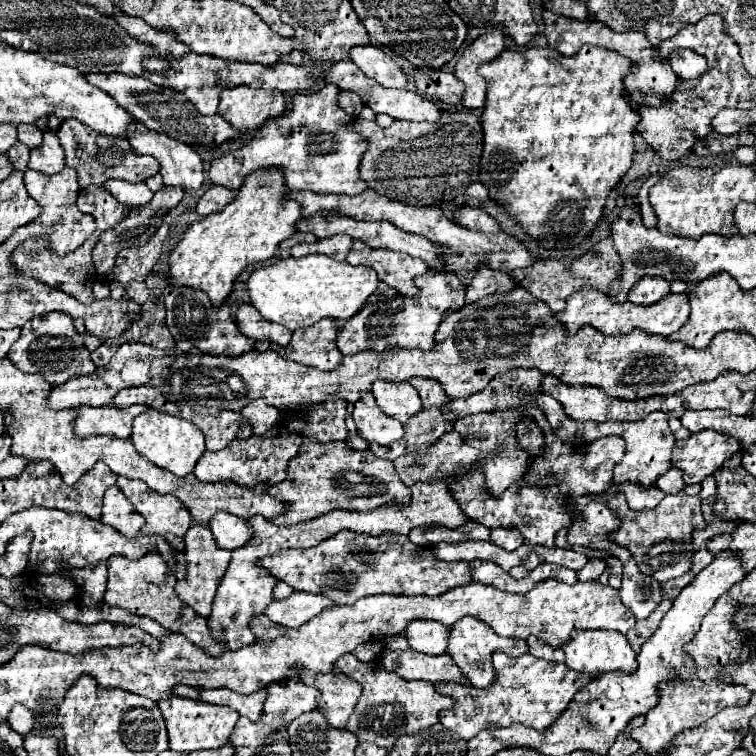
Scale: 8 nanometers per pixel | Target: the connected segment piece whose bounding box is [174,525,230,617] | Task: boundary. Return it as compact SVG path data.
M196 525L190 527L186 533L186 551L184 557L188 559L188 577L176 583L176 595L180 597L182 603L186 603L188 607L192 607L196 611L196 615L200 617L208 617L212 611L212 601L216 595L216 589L224 577L224 571L230 563L230 551L228 549L220 549L214 541L212 531L206 525Z

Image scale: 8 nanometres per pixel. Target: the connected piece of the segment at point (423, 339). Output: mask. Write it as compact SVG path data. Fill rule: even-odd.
M426 271L424 275L414 279L420 292L414 297L396 297L390 301L368 303L360 315L348 319L336 335L336 345L342 353L358 353L358 351L386 351L392 347L404 349L428 349L434 343L434 333L444 319L446 311L458 311L464 307L466 287L458 279L456 273L440 273Z

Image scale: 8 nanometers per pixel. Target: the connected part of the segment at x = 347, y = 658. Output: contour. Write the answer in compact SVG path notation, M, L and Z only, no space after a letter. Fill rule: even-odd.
M348 653L336 659L334 671L348 675L362 685L362 695L344 729L354 733L358 741L368 741L388 751L400 735L416 735L418 731L434 725L438 721L438 713L444 707L452 707L452 699L438 695L432 683L400 679L396 673L384 671L384 667L380 667L380 661L362 663L352 653Z

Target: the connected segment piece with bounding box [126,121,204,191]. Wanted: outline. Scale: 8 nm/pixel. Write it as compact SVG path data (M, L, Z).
M134 121L128 131L126 131L126 139L132 147L132 151L136 155L150 155L158 161L160 165L160 175L164 177L164 185L180 185L184 189L200 189L202 183L204 183L204 167L200 163L200 155L186 143L178 141L178 139L172 139L172 137L166 137L158 131L152 131L148 129L144 123L140 121Z

